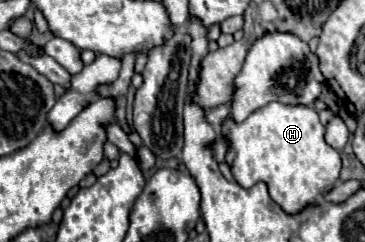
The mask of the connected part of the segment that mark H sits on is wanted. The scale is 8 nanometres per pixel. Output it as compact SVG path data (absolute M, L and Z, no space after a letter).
M272 102L254 110L244 122L226 118L220 126L228 140L226 164L234 180L242 188L252 188L256 182L266 182L270 196L284 212L300 212L308 204L316 204L320 192L328 192L340 176L340 154L324 140L324 126L312 106Z

